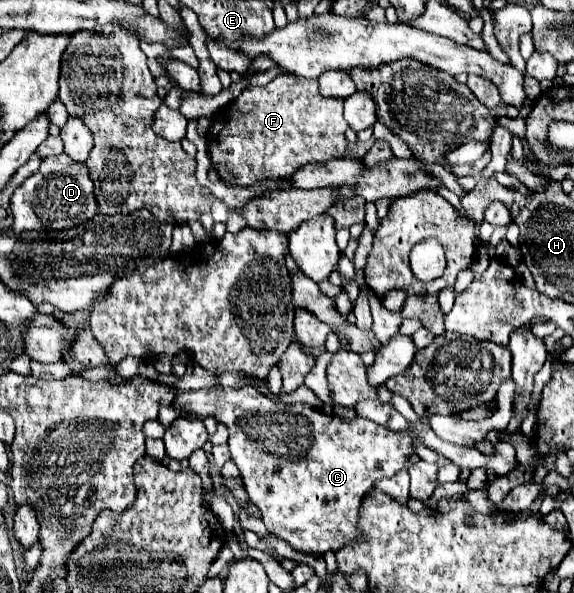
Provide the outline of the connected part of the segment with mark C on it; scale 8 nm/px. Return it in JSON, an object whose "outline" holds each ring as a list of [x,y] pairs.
{"outline":[[[248,385],[248,387],[242,387],[242,389],[222,387],[222,389],[186,391],[186,393],[180,393],[180,395],[174,399],[174,407],[176,407],[182,415],[186,415],[186,417],[190,417],[190,415],[192,415],[192,417],[214,415],[218,421],[222,421],[222,423],[228,425],[228,429],[230,429],[228,445],[230,445],[232,461],[234,461],[236,467],[240,469],[240,475],[242,475],[242,481],[244,481],[244,489],[246,489],[250,501],[262,511],[262,521],[264,521],[264,525],[268,527],[270,533],[274,533],[274,535],[278,535],[280,539],[284,539],[286,543],[290,543],[292,549],[300,551],[300,553],[306,553],[306,555],[308,555],[308,553],[310,553],[310,555],[324,555],[326,551],[338,551],[340,547],[344,547],[346,543],[350,543],[350,541],[358,535],[356,519],[358,519],[358,509],[360,509],[360,503],[362,503],[364,495],[368,495],[368,491],[372,491],[376,479],[380,479],[380,477],[388,477],[388,475],[394,475],[396,471],[400,471],[400,469],[404,467],[408,455],[412,453],[412,443],[414,443],[414,441],[422,441],[422,443],[424,443],[426,447],[430,447],[432,451],[436,451],[436,453],[448,457],[448,459],[450,459],[452,463],[456,463],[460,469],[476,469],[476,467],[484,467],[484,469],[492,469],[496,475],[506,475],[508,471],[512,471],[512,469],[518,467],[518,457],[516,457],[516,451],[514,451],[512,443],[502,443],[502,441],[500,441],[500,443],[496,445],[496,449],[494,449],[492,455],[484,455],[484,453],[480,453],[480,451],[474,449],[474,447],[458,447],[458,445],[452,445],[452,443],[448,443],[448,441],[442,441],[440,437],[434,435],[434,431],[430,429],[430,425],[424,425],[424,423],[412,423],[412,429],[410,429],[410,431],[392,431],[392,429],[388,429],[388,427],[382,427],[382,425],[378,425],[378,423],[374,423],[374,421],[368,421],[368,419],[362,419],[362,417],[356,417],[356,419],[344,423],[344,421],[340,421],[338,417],[334,417],[334,415],[324,415],[320,409],[314,409],[314,407],[310,407],[310,405],[306,405],[306,409],[304,409],[306,413],[304,413],[304,411],[296,411],[294,405],[290,405],[290,413],[286,413],[284,409],[280,409],[282,403],[274,403],[274,401],[270,401],[268,397],[264,397],[262,393],[258,393],[258,391],[256,391],[254,387],[250,387],[250,385]]]}

